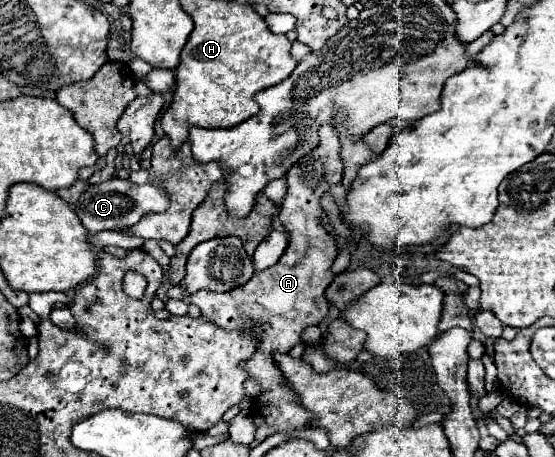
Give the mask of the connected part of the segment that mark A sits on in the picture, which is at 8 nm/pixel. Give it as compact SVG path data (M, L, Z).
M323 124L319 128L319 144L289 168L285 176L287 194L279 210L279 220L289 234L289 246L275 266L255 272L247 284L235 290L199 290L197 294L189 296L189 302L201 308L203 318L227 330L243 330L245 334L255 334L259 338L255 354L247 362L243 362L243 368L249 372L249 378L263 382L265 388L265 394L251 402L251 418L257 422L257 440L265 440L275 432L311 426L311 414L307 414L307 410L295 404L295 394L291 394L287 386L279 386L279 370L275 370L271 354L275 350L289 352L301 342L301 332L307 326L315 326L327 316L329 304L325 300L325 288L335 276L331 272L331 264L337 256L337 246L333 236L325 232L319 220L319 216L323 214L319 198L343 178L343 162L339 150L341 146L335 126Z

